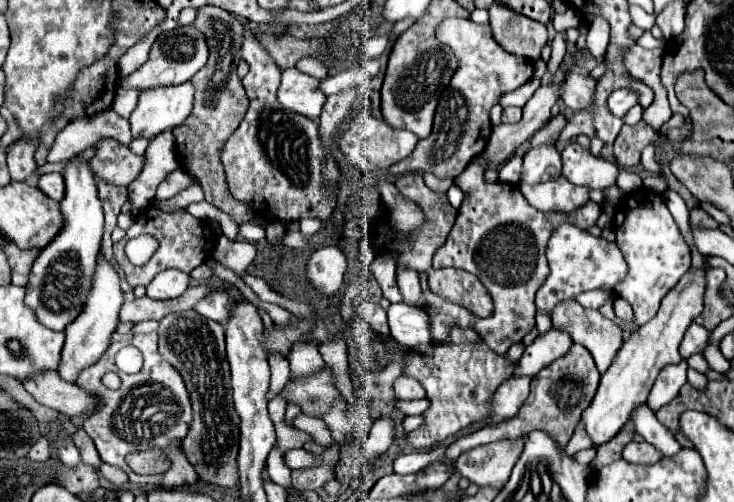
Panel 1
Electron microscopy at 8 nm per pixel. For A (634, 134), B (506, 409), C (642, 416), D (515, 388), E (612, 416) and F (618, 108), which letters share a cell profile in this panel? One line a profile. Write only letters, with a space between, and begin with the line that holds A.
A
B D
C
E
F

